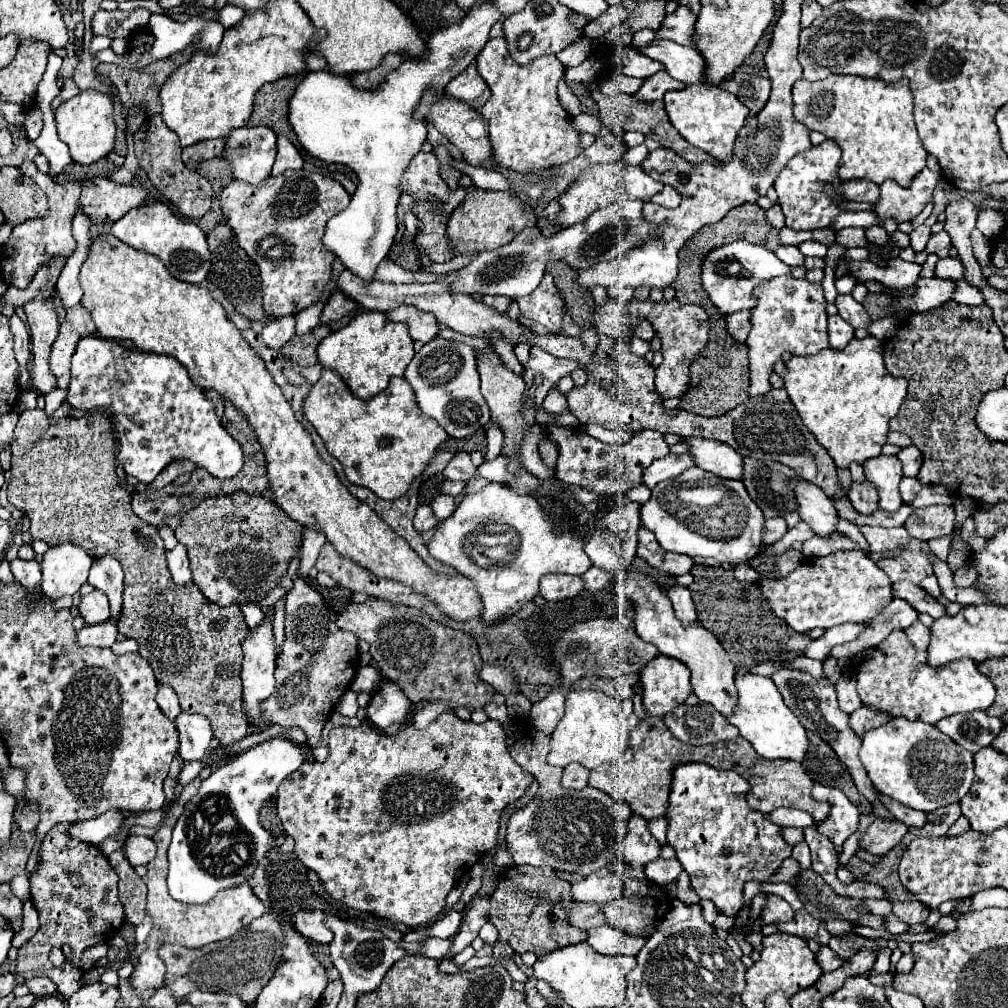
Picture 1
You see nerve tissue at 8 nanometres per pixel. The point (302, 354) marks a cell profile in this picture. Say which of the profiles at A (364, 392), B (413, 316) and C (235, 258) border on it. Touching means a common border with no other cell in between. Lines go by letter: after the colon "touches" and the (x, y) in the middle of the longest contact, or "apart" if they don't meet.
A: touches (318, 345)
B: apart
C: apart

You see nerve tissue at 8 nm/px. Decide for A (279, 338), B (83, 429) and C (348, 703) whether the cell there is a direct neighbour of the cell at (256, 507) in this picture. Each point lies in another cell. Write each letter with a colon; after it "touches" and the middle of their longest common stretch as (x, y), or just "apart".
A: apart
B: touches (211, 600)
C: apart

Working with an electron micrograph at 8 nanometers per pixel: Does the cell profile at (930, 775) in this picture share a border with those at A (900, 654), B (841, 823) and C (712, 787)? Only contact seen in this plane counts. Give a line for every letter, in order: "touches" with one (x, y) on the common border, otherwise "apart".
A: touches (914, 720)
B: apart
C: apart

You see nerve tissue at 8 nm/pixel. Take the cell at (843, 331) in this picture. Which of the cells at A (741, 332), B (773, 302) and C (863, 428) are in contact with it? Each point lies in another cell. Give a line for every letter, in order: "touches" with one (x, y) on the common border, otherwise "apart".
A: apart
B: touches (827, 331)
C: touches (844, 347)

